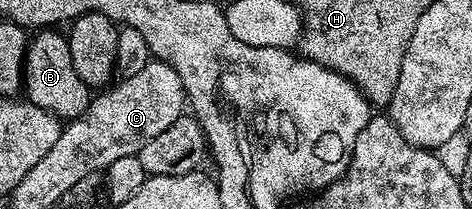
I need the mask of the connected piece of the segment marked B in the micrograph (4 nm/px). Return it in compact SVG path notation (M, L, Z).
M42 29L38 35L29 40L25 51L24 91L30 95L29 102L40 105L50 111L60 121L79 119L88 109L92 98L92 88L76 73L76 65L72 65L72 49L70 40L58 29Z

